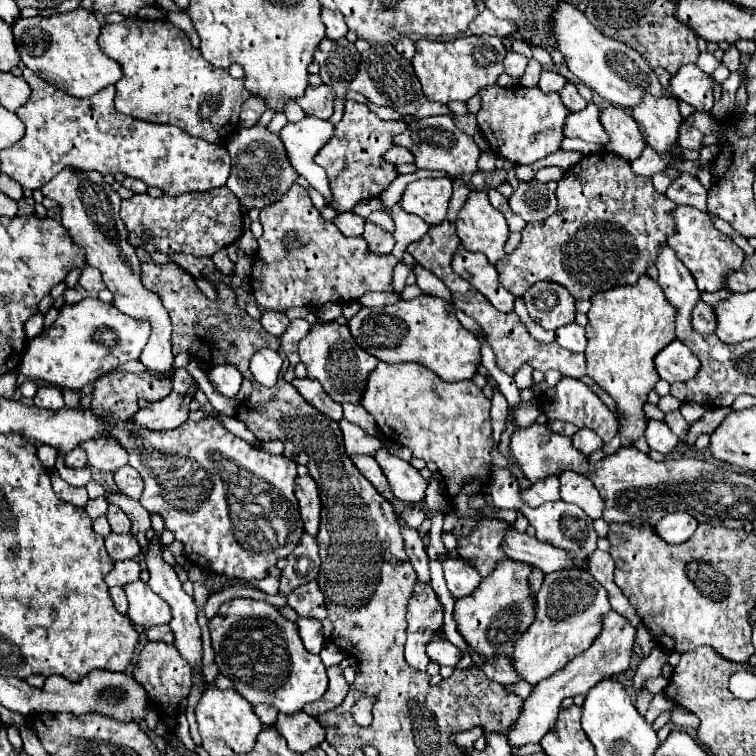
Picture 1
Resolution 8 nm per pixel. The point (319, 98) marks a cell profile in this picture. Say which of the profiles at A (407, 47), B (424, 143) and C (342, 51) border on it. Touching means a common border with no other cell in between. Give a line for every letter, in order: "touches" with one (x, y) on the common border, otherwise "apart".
A: apart
B: apart
C: touches (334, 99)

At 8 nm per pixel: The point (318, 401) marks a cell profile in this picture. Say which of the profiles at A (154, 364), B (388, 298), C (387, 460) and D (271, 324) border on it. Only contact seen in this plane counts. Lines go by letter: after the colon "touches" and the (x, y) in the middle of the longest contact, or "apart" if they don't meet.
A: apart
B: apart
C: apart
D: apart

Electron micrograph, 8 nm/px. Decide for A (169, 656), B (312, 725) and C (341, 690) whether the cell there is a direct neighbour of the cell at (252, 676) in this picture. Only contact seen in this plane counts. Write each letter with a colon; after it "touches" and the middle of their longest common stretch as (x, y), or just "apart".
A: apart
B: touches (290, 713)
C: touches (324, 691)

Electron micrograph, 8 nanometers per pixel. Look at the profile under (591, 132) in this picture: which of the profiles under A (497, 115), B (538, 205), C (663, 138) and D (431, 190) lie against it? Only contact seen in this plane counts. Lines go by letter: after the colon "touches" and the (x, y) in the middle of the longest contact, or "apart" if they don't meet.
A: touches (564, 125)
B: apart
C: apart
D: apart

